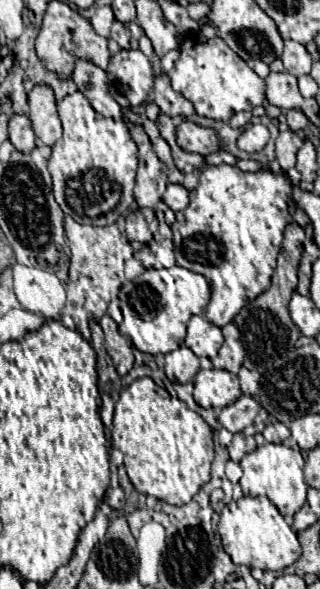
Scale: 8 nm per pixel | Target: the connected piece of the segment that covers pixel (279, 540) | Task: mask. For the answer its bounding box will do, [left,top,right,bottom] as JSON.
[218,497,302,571]

